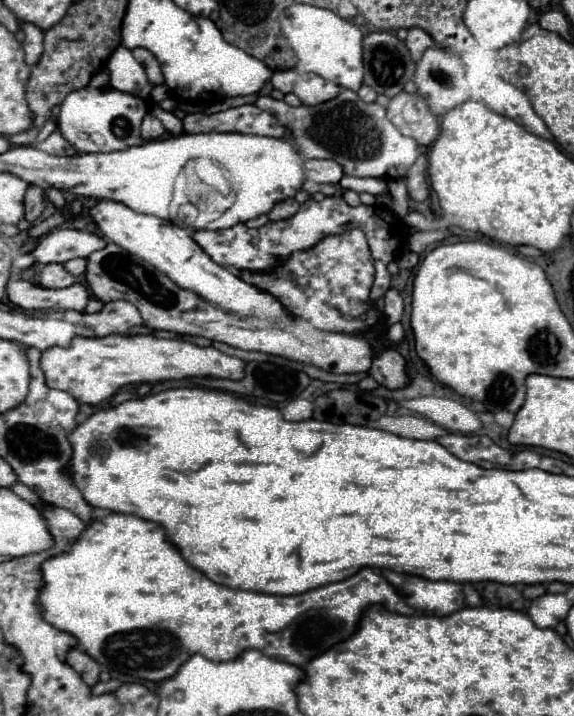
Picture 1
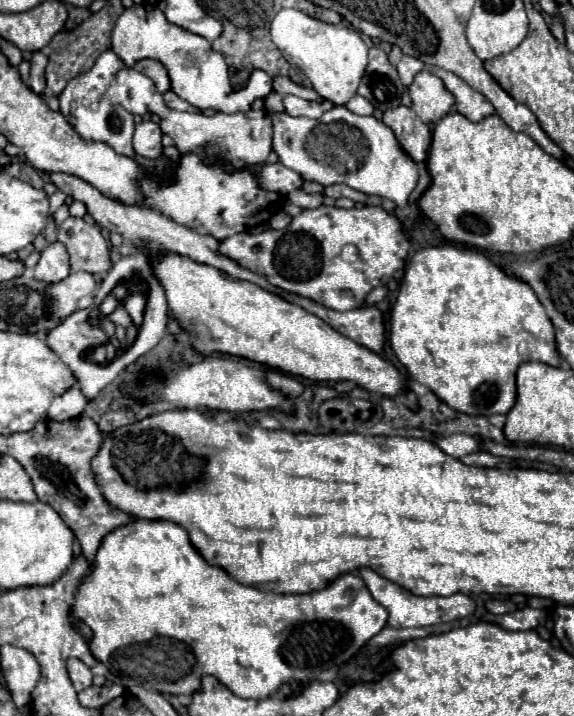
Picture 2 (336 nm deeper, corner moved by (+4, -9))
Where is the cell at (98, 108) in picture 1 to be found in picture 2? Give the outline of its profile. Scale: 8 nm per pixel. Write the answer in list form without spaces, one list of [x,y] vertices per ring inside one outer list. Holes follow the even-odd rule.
[[[112,50],[102,52],[88,72],[68,80],[68,84],[62,90],[62,94],[58,96],[58,100],[60,100],[60,112],[68,118],[68,122],[74,126],[74,130],[84,140],[100,140],[100,142],[110,144],[118,154],[134,156],[134,150],[132,150],[132,132],[134,132],[132,114],[120,106],[114,106],[110,100],[104,98],[104,92],[108,90],[108,86],[116,78],[116,72],[122,66],[124,66],[122,60]]]

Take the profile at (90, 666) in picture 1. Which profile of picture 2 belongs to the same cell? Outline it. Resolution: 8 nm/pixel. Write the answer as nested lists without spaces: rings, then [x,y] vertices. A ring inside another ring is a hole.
[[[76,658],[68,660],[68,674],[70,674],[70,680],[72,680],[76,692],[92,686],[92,672],[82,660],[76,660]]]

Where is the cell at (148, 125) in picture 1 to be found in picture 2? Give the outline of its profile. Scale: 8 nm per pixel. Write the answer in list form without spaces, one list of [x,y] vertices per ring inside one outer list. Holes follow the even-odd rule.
[[[140,122],[136,124],[132,146],[138,156],[157,160],[162,156],[162,131],[159,124]]]

